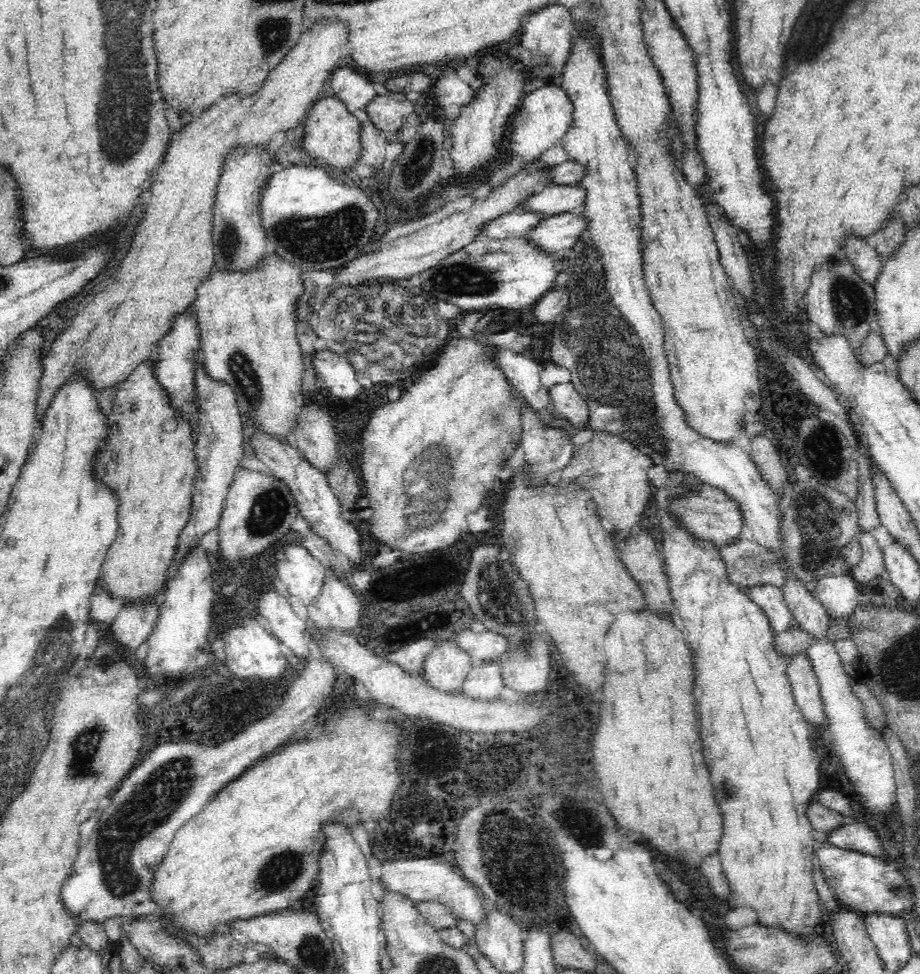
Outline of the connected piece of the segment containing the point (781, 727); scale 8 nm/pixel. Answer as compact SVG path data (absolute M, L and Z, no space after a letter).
M668 469L666 472L666 480L662 482L662 488L666 490L666 498L661 504L664 507L666 519L662 519L662 540L660 546L663 549L665 558L665 569L669 580L669 593L673 600L673 607L676 610L682 627L685 630L686 638L693 642L694 646L700 649L698 652L698 672L699 679L697 687L699 693L699 704L701 705L701 733L702 739L705 740L705 756L709 762L710 772L712 773L714 783L714 794L716 795L718 806L723 815L723 832L719 840L721 867L728 877L730 885L730 894L728 904L732 909L738 906L748 906L755 910L758 915L758 923L766 925L784 925L791 931L797 930L802 933L815 932L816 928L822 923L820 920L820 904L818 900L818 891L812 878L812 857L817 849L814 841L814 826L810 821L810 806L815 802L814 798L822 791L822 766L828 760L828 752L826 746L814 724L805 718L803 709L797 704L797 698L791 688L791 680L787 674L787 656L780 645L778 645L778 634L774 631L774 627L770 622L770 617L766 615L766 610L758 602L750 597L748 587L734 582L730 578L730 569L724 555L722 555L722 545L718 545L716 541L704 537L698 537L698 534L690 530L689 526L684 524L678 514L674 514L670 506L672 502L678 500L688 500L696 494L700 494L700 490L706 486L694 472L684 469Z

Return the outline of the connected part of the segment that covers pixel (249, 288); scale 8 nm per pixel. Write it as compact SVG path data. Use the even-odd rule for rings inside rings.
M275 250L274 252L265 252L258 262L250 267L240 268L240 270L238 267L215 266L212 268L211 271L206 273L206 276L202 277L201 285L198 287L198 298L196 298L191 309L194 312L197 327L200 331L199 346L203 352L204 364L206 369L208 369L208 373L218 377L218 379L226 379L228 383L234 386L234 391L238 393L238 401L240 401L240 414L248 414L248 417L252 418L254 426L262 425L266 430L272 431L272 433L284 435L286 438L290 437L290 442L292 443L296 442L296 440L291 436L290 430L293 418L300 408L299 388L301 386L303 365L305 364L304 356L302 351L300 351L298 328L296 328L298 326L298 302L300 302L304 290L306 290L306 284L304 284L304 278L302 277L302 268L287 262Z

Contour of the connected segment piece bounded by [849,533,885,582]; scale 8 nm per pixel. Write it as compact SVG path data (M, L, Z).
M872 533L862 536L862 548L860 560L849 570L856 582L867 581L870 577L884 574L883 547L876 542Z

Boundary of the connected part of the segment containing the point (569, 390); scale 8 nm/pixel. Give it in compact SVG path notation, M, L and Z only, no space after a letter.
M572 381L556 384L549 389L552 406L558 413L566 415L577 430L590 429L591 410L588 401L576 390Z

